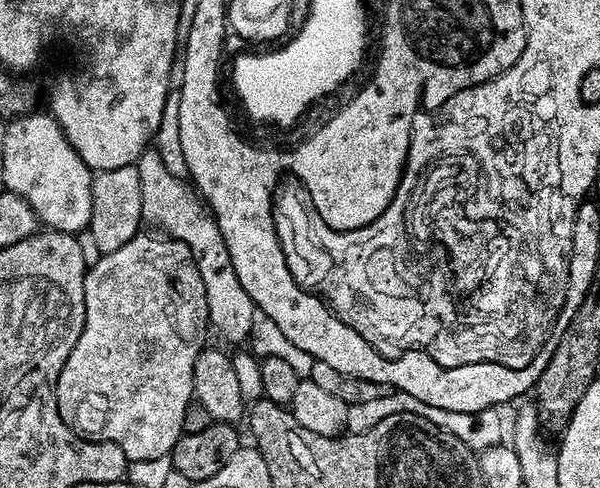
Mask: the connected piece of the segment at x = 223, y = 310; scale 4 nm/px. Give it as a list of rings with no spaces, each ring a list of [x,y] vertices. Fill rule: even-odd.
[[[149,148],[141,153],[137,163],[139,172],[139,182],[142,184],[142,210],[143,219],[154,220],[163,230],[165,235],[184,242],[191,248],[192,255],[195,256],[199,264],[199,272],[202,274],[203,283],[207,286],[207,306],[208,314],[213,327],[220,328],[221,332],[232,342],[244,343],[251,337],[253,320],[258,313],[258,307],[234,270],[233,261],[230,259],[229,249],[226,248],[225,238],[221,234],[215,219],[203,204],[199,193],[193,188],[193,185],[183,177],[178,177],[166,168],[162,156],[155,148]]]

